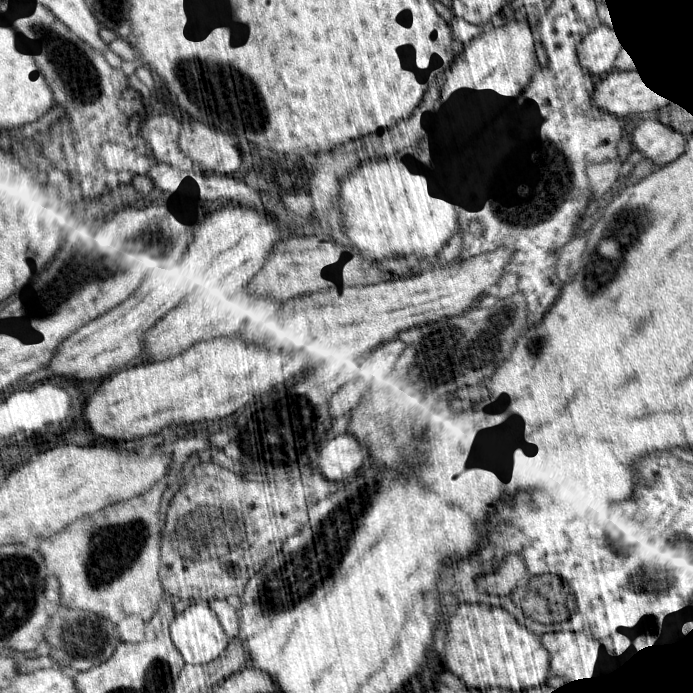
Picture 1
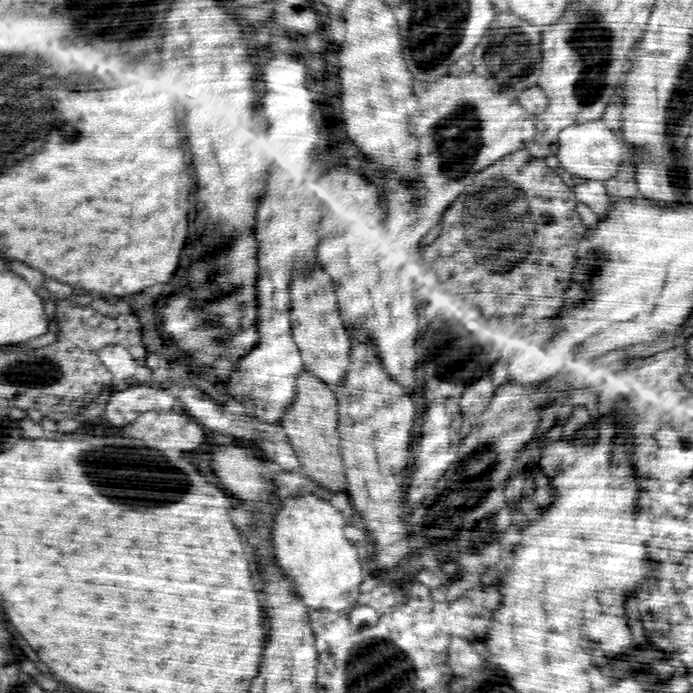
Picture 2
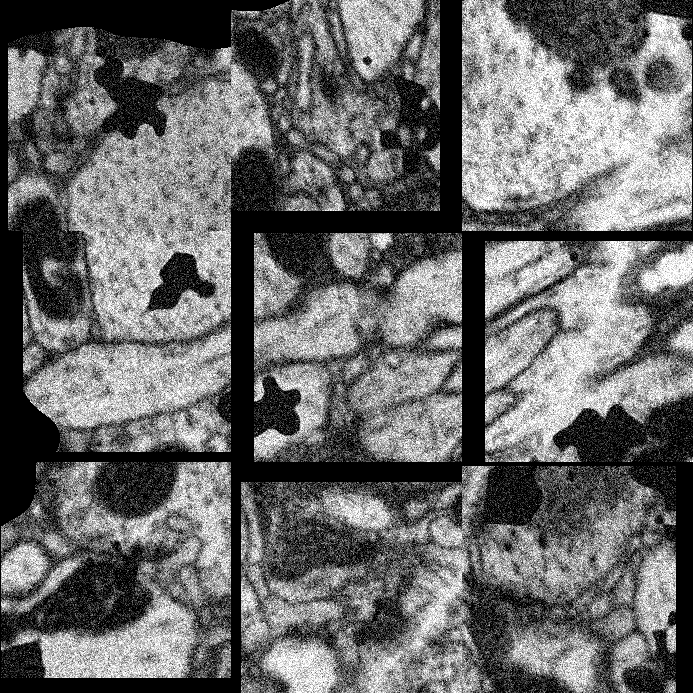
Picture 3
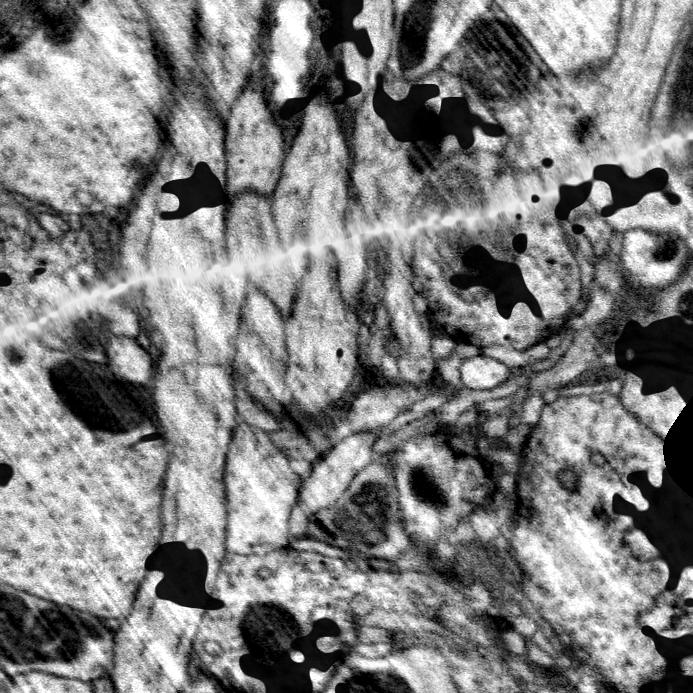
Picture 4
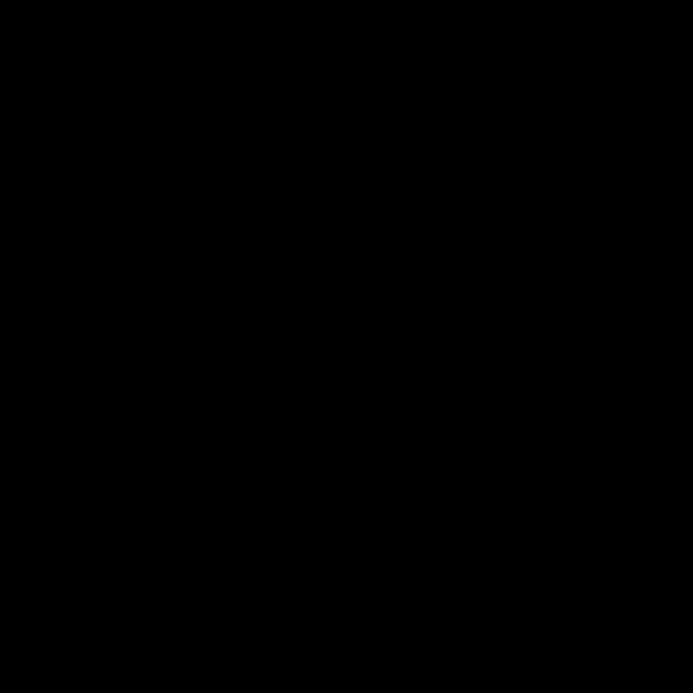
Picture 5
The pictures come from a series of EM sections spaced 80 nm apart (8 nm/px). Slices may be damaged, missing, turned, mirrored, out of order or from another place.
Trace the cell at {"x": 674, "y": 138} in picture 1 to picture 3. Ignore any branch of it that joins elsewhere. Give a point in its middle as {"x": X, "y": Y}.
{"x": 20, "y": 570}

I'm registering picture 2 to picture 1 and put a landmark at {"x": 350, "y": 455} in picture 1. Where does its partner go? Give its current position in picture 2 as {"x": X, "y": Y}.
{"x": 534, "y": 371}

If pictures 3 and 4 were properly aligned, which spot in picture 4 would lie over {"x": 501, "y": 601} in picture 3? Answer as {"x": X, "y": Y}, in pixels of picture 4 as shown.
{"x": 544, "y": 348}

